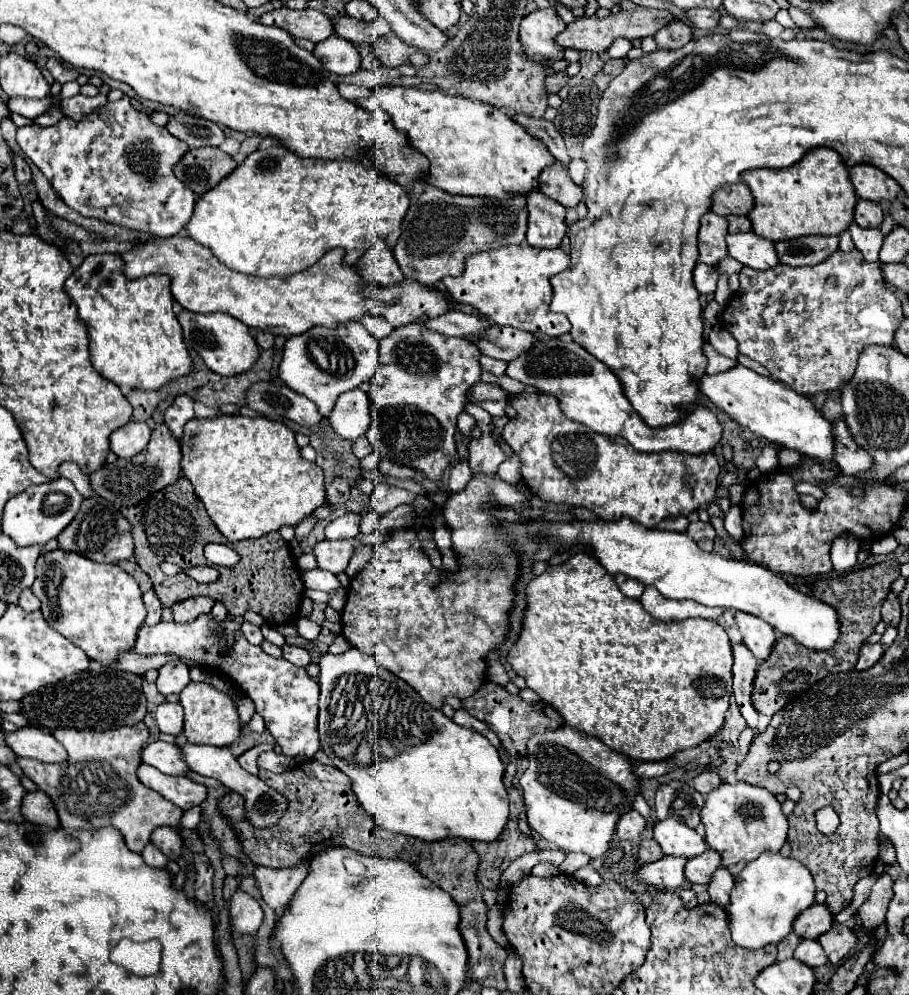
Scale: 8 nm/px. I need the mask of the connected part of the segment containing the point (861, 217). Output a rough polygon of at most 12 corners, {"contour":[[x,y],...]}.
{"contour":[[857,201],[855,223],[859,227],[881,227],[879,203]]}

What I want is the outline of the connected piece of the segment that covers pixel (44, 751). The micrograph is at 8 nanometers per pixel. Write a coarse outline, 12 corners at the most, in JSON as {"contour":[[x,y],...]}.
{"contour":[[37,727],[5,733],[15,755],[59,763],[67,757],[53,735]]}

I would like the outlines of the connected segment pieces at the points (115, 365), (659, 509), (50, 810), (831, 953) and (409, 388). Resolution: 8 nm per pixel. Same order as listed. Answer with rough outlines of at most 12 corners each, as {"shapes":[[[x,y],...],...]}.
{"shapes":[[[89,255],[65,289],[93,369],[157,391],[193,371],[167,275]],[[511,401],[503,439],[543,501],[657,527],[717,499],[713,453],[641,453]],[[41,791],[23,797],[21,815],[39,825],[59,827],[51,799]],[[835,923],[817,941],[829,961],[839,965],[857,947],[857,933]],[[397,329],[369,391],[377,455],[439,481],[481,379],[469,339]]]}

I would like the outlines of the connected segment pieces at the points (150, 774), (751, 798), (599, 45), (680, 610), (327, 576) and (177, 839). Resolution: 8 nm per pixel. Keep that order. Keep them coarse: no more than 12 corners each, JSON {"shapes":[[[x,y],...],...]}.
{"shapes":[[[145,763],[137,777],[183,811],[201,805],[205,785]],[[747,783],[705,795],[705,841],[723,867],[777,853],[777,797]],[[631,5],[605,19],[577,17],[565,49],[605,53],[615,39],[655,35],[675,17]],[[645,587],[639,601],[659,621],[689,617],[719,619],[721,607],[695,601],[667,601],[657,589]],[[303,571],[307,589],[335,591],[341,587],[333,573]],[[157,827],[155,843],[171,861],[181,855],[183,837],[173,827]]]}

